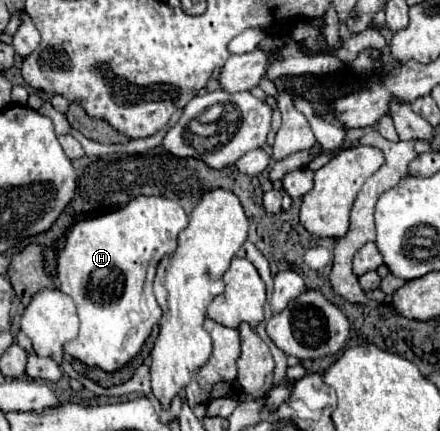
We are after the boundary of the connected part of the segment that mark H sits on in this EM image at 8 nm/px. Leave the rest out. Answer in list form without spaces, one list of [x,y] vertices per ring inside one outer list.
[[[140,195],[118,211],[78,221],[70,229],[66,245],[58,255],[58,279],[60,279],[60,289],[66,295],[70,295],[76,303],[80,317],[80,335],[64,347],[68,355],[80,359],[86,365],[98,365],[100,369],[110,373],[124,367],[142,349],[152,327],[162,317],[162,309],[158,307],[152,293],[152,281],[158,261],[166,253],[176,251],[178,233],[186,225],[188,225],[188,215],[176,201],[166,197]]]

